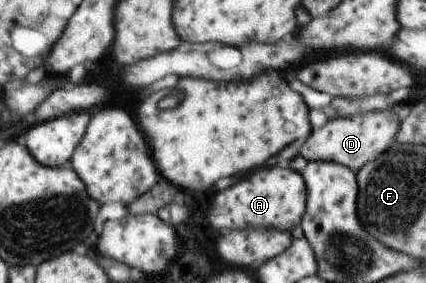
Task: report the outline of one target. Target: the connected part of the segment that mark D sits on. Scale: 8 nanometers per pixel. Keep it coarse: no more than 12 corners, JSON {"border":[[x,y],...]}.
{"border":[[393,110],[331,119],[308,135],[307,162],[357,172],[391,148]]}

